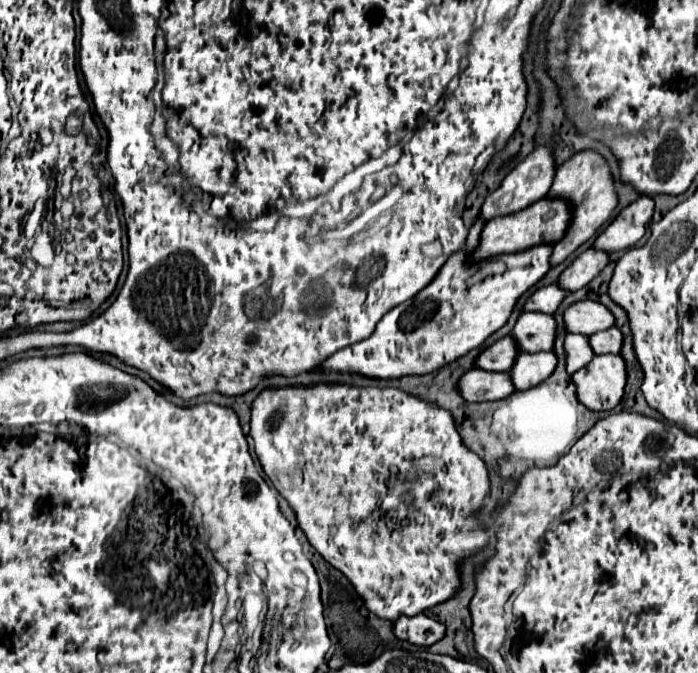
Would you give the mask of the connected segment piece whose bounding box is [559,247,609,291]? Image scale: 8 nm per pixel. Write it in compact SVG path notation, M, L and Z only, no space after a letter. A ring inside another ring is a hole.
M599 249L583 251L559 277L559 285L567 291L577 291L595 279L609 263L609 253Z

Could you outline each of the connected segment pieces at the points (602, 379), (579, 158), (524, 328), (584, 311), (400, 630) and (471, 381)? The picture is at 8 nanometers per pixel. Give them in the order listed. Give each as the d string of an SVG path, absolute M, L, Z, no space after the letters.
M597 355L573 375L579 401L591 411L615 409L627 385L627 365L621 355Z
M583 149L575 155L571 155L571 159L565 161L557 169L549 197L569 199L571 207L573 207L573 219L571 219L571 227L567 229L567 235L555 243L555 251L551 255L553 265L559 265L561 261L565 261L577 247L581 247L587 239L591 239L597 233L597 229L611 217L613 209L619 203L611 167L607 163L607 159L603 159L603 155L599 155L593 149Z
M523 313L517 319L517 325L511 333L525 353L537 353L537 351L553 351L555 339L557 339L557 321L553 315L543 313Z
M577 301L571 307L565 309L565 327L569 333L581 333L581 335L595 335L595 331L605 331L615 325L613 313L601 305L599 301Z
M419 613L413 617L401 617L393 623L393 631L399 639L405 639L413 645L421 645L421 647L431 647L435 645L439 639L443 639L445 635L445 627L443 623Z
M473 369L461 377L459 391L467 401L495 401L511 395L515 385L511 383L509 373Z

